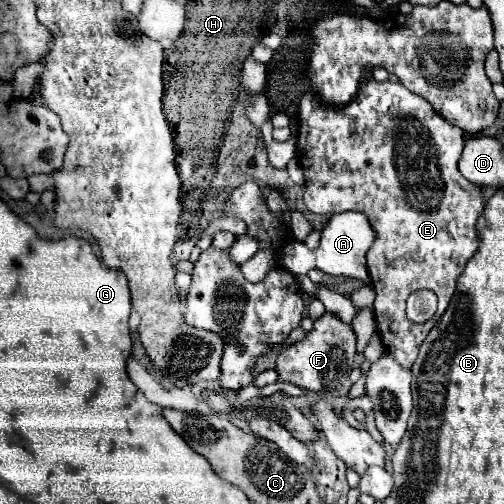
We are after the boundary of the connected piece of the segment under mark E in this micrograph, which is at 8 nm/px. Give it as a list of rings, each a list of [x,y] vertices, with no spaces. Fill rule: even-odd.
[[[370,78],[354,100],[344,106],[328,106],[320,102],[314,92],[306,92],[300,100],[298,116],[300,130],[296,150],[306,176],[304,204],[310,212],[322,216],[360,210],[368,218],[376,234],[368,250],[368,272],[376,290],[374,316],[378,334],[384,348],[394,354],[404,368],[410,368],[416,362],[420,344],[448,308],[460,272],[478,250],[476,220],[484,210],[484,192],[480,186],[468,182],[458,170],[464,132],[448,124],[428,100],[410,92],[400,82],[378,82],[374,78]],[[420,288],[428,288],[438,296],[438,310],[428,322],[414,324],[406,318],[406,298]]]

